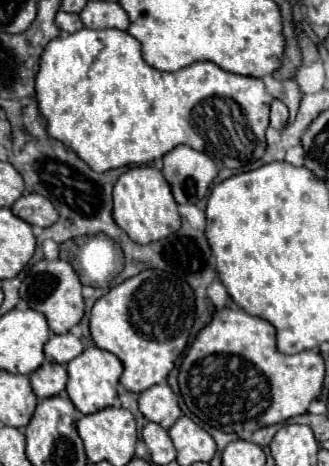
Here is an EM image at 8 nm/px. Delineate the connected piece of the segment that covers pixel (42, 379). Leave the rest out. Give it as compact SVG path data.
M42 362L42 366L30 374L30 386L38 398L50 398L66 388L66 368L62 364Z

